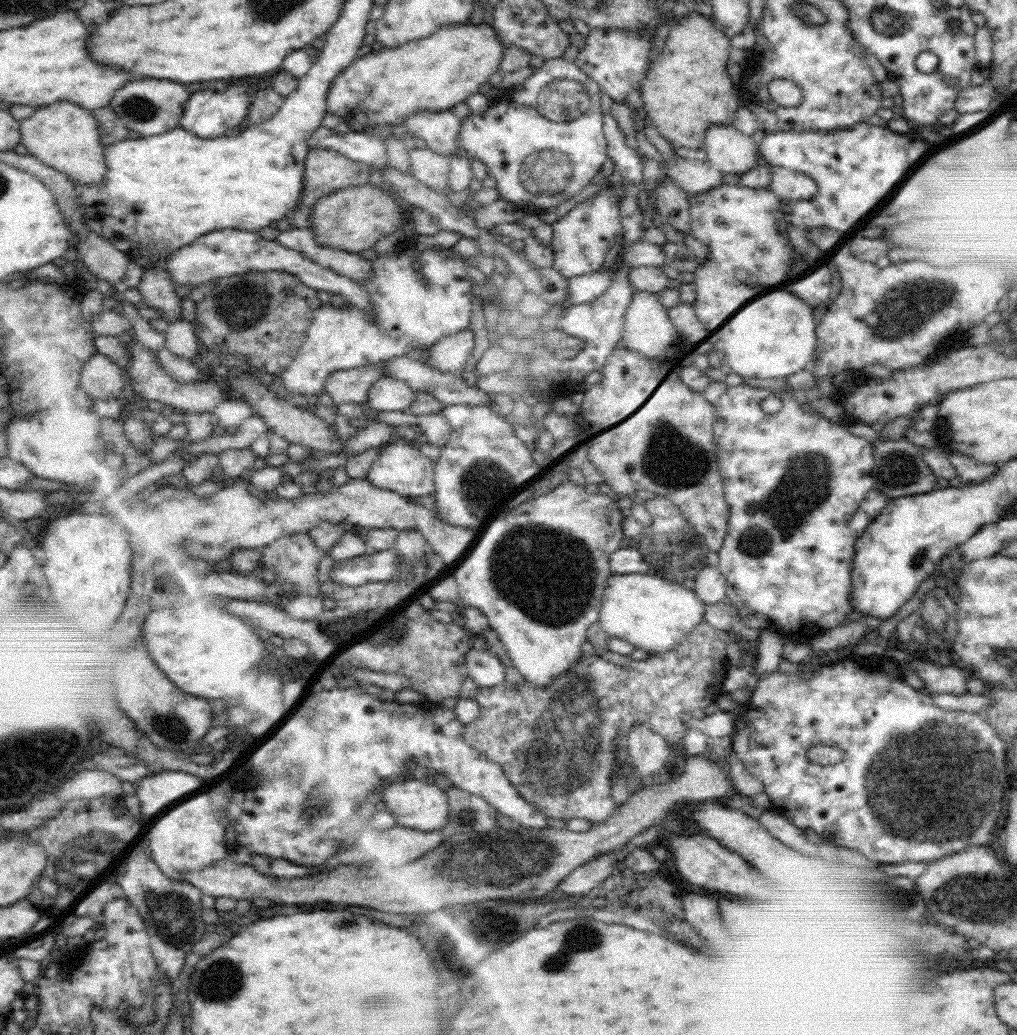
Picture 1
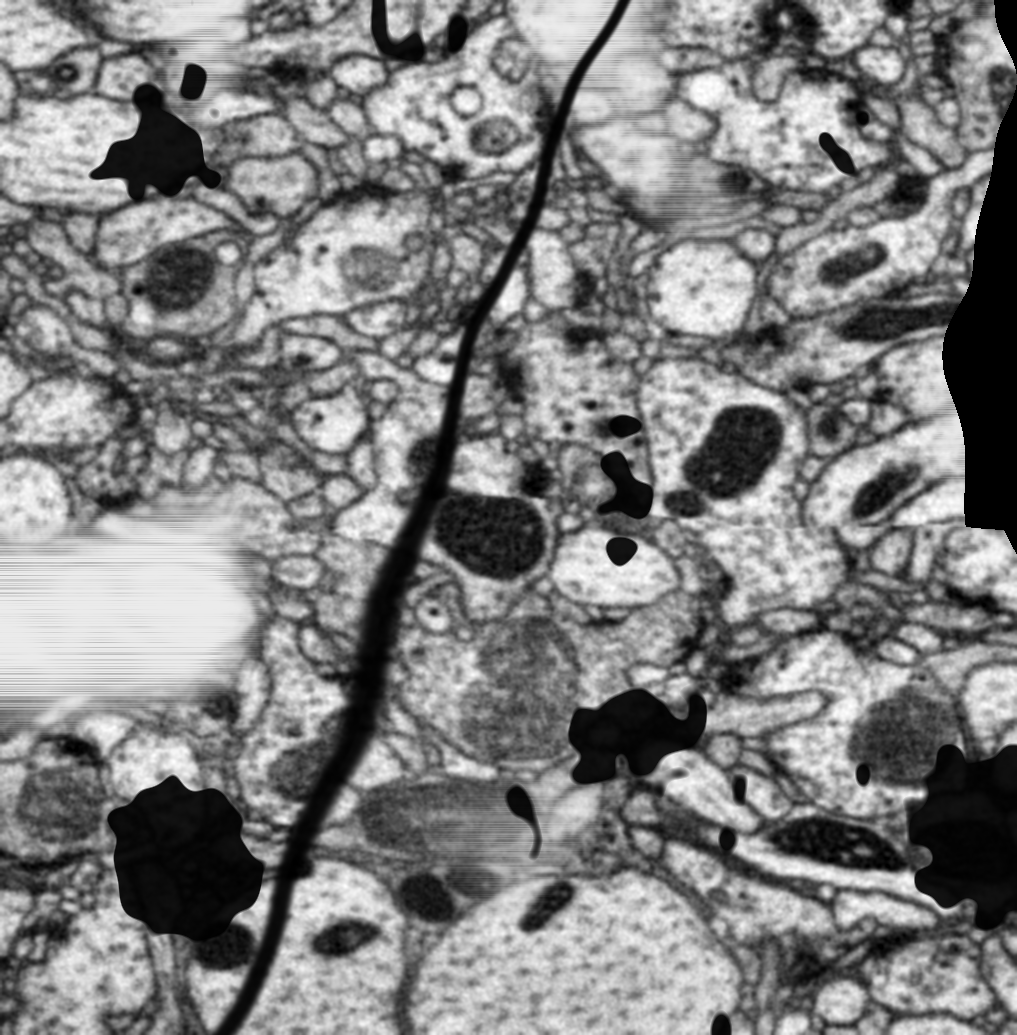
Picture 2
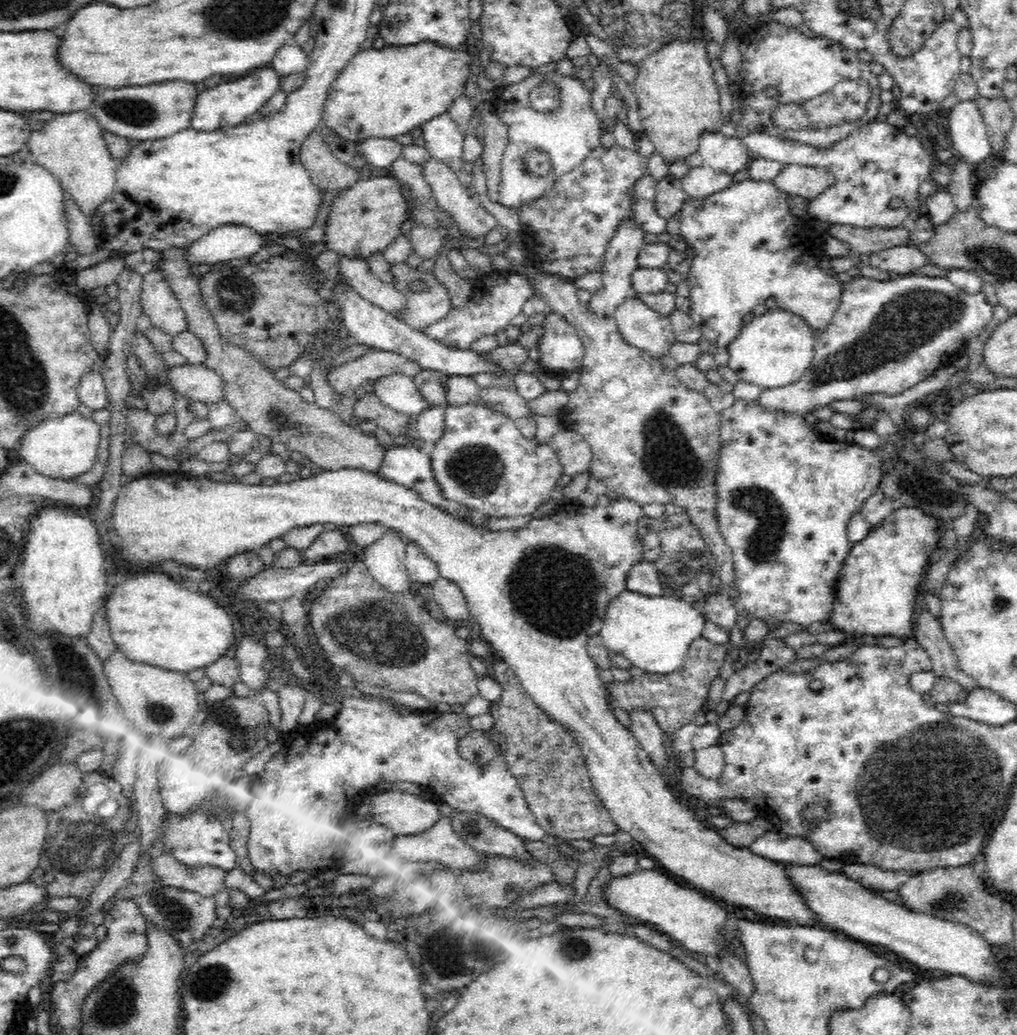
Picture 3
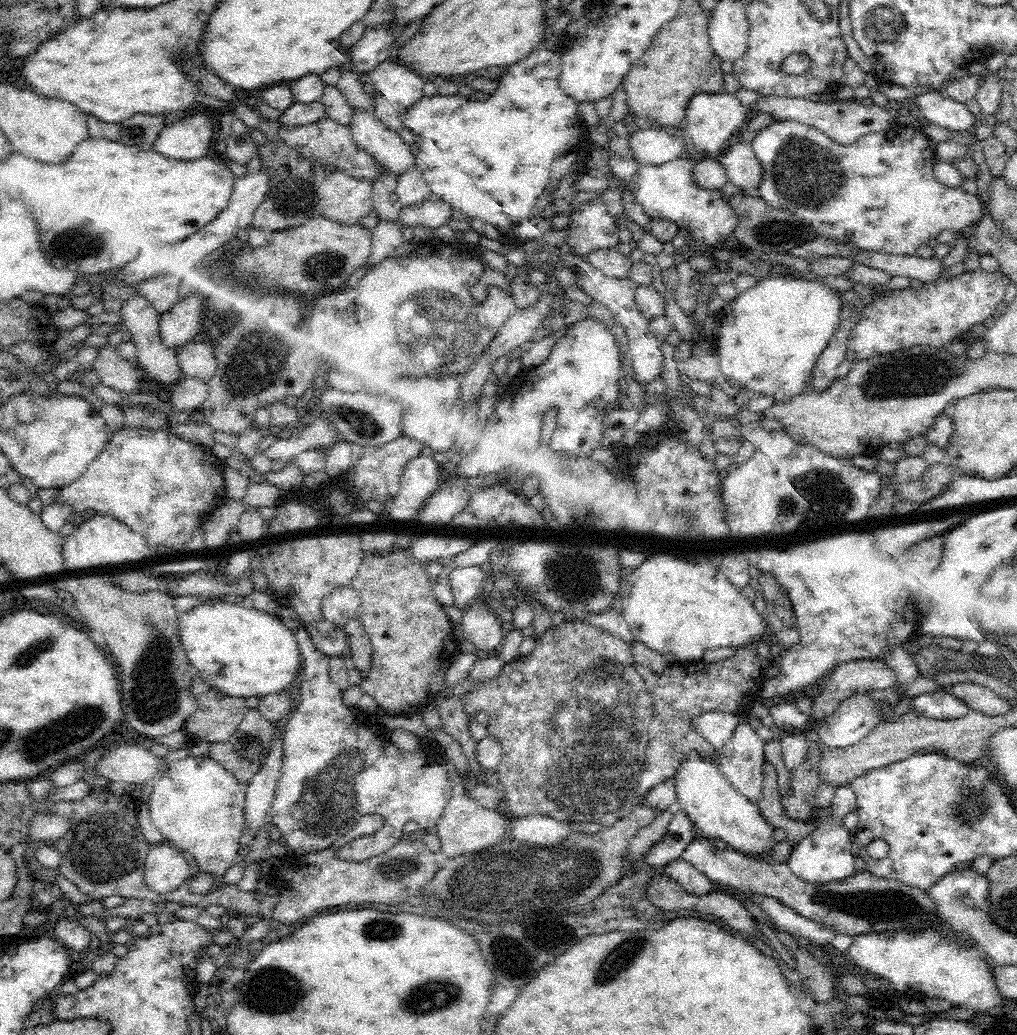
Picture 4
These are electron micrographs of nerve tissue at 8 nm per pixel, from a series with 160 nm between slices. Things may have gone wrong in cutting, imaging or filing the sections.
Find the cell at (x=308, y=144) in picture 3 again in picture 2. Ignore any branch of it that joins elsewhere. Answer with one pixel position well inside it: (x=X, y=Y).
(x=263, y=136)

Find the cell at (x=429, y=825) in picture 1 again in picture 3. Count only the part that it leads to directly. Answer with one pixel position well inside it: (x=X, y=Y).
(x=404, y=815)

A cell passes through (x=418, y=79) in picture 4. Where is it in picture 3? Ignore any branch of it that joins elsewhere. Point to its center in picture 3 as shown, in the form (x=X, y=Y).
(x=443, y=138)

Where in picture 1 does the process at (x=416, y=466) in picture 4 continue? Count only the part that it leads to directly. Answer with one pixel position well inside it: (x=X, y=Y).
(x=402, y=467)

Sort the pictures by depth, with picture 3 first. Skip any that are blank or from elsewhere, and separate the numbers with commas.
3, 1, 2, 4

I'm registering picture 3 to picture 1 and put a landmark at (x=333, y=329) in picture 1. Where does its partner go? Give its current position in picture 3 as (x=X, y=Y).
(x=326, y=326)

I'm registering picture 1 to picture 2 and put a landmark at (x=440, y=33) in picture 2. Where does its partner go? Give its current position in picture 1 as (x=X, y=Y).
(x=502, y=73)

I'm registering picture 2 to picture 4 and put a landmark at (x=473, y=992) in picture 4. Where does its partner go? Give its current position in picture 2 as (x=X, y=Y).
(x=409, y=933)

